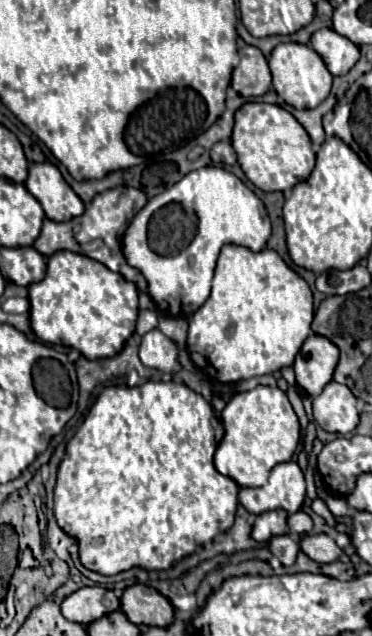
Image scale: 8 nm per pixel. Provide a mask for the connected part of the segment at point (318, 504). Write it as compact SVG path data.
M317 497L315 500L313 500L311 508L315 513L324 518L324 520L330 527L334 528L336 526L337 522L334 519L334 516L331 514L331 512L327 508L327 505L322 499Z

